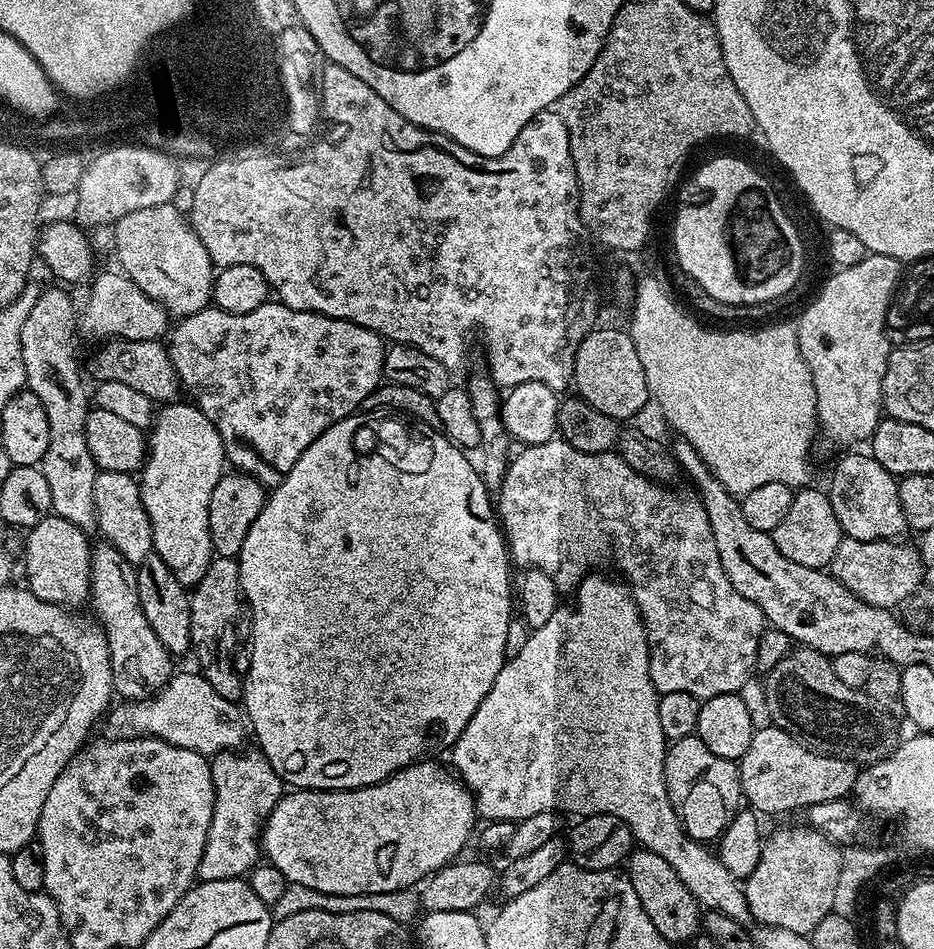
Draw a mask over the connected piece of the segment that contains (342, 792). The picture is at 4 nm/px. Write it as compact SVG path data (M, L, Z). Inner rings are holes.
M417 762L398 770L393 776L387 776L382 782L371 784L369 788L342 788L339 790L292 790L280 797L278 806L269 814L268 821L264 823L262 833L262 852L267 863L281 871L289 885L301 884L312 892L325 892L328 896L384 896L387 892L400 892L403 888L415 889L417 885L433 876L439 868L453 863L456 856L468 844L468 839L473 839L472 823L478 820L472 793L465 787L462 780L458 779L447 767L440 764L424 764Z

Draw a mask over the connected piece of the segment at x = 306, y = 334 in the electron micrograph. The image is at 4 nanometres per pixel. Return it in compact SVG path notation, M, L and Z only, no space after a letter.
M269 302L258 306L258 310L250 310L250 314L230 314L221 308L209 306L177 319L167 337L166 347L181 385L190 395L196 396L192 397L196 407L202 410L202 414L206 414L206 418L210 418L210 422L218 430L224 443L227 463L233 469L254 477L265 486L275 486L283 482L284 476L294 466L294 462L298 462L302 450L306 450L306 446L310 446L310 442L317 440L330 425L337 424L339 420L345 420L347 416L353 415L363 405L365 398L375 388L380 387L384 375L386 344L378 333L366 326L358 326L349 320L335 320L317 312L295 312L294 309L279 302Z

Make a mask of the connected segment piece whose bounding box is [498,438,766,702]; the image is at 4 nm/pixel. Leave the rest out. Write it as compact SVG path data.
M562 438L527 445L518 458L510 461L505 470L504 481L498 489L498 520L502 525L508 555L511 563L520 564L521 569L537 568L550 574L554 586L558 586L561 594L575 593L580 581L593 570L599 569L596 567L606 563L612 556L617 570L621 572L619 575L630 585L634 602L638 606L641 618L644 619L650 654L650 678L654 682L657 693L694 694L702 702L713 699L715 696L739 693L743 684L753 679L754 676L752 667L755 666L756 659L760 656L760 639L764 636L764 628L766 629L764 615L754 602L750 602L750 598L742 598L742 594L738 594L738 590L730 586L730 578L726 578L726 570L722 570L722 558L718 558L718 546L714 546L714 530L710 530L710 518L706 518L704 503L700 501L699 495L687 496L684 492L671 492L668 488L671 487L648 480L647 477L638 474L638 470L631 468L615 451L583 452L570 446Z

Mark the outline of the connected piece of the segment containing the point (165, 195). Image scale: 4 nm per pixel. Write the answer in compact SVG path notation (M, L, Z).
M137 142L120 144L98 153L93 160L87 161L80 185L75 190L75 219L84 226L115 225L117 220L134 210L173 203L177 199L176 187L180 184L176 163L176 156Z

